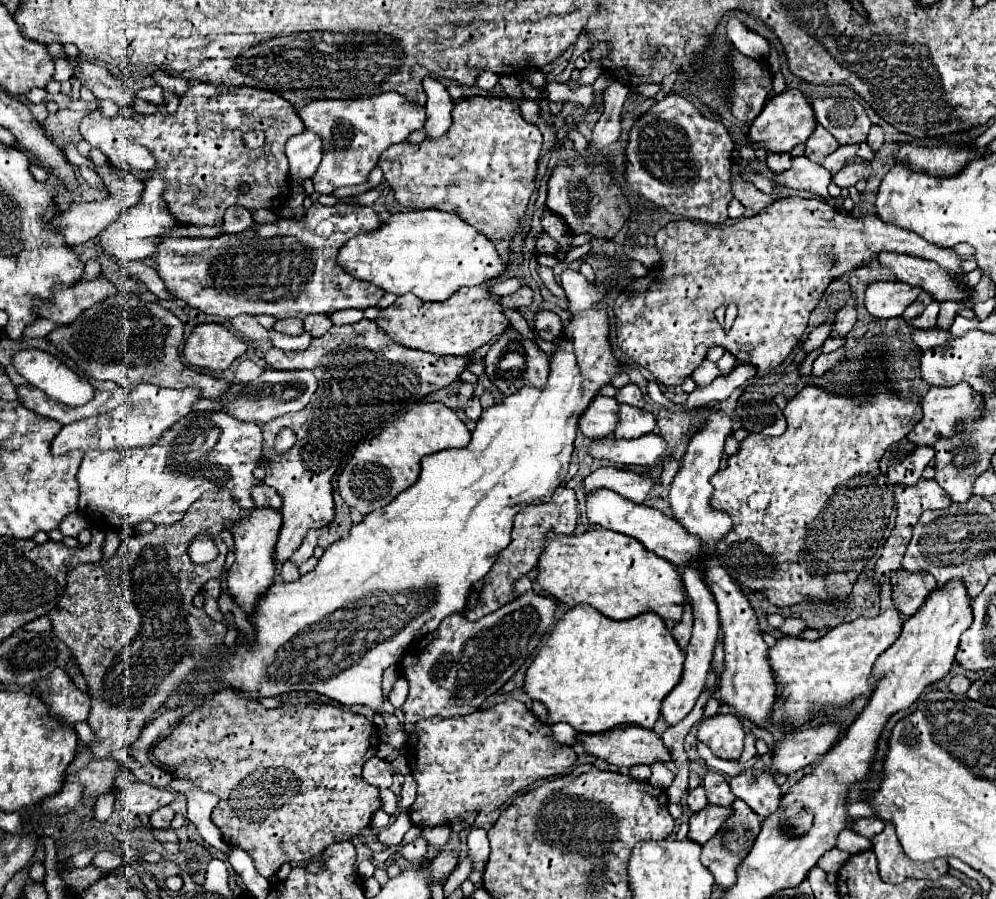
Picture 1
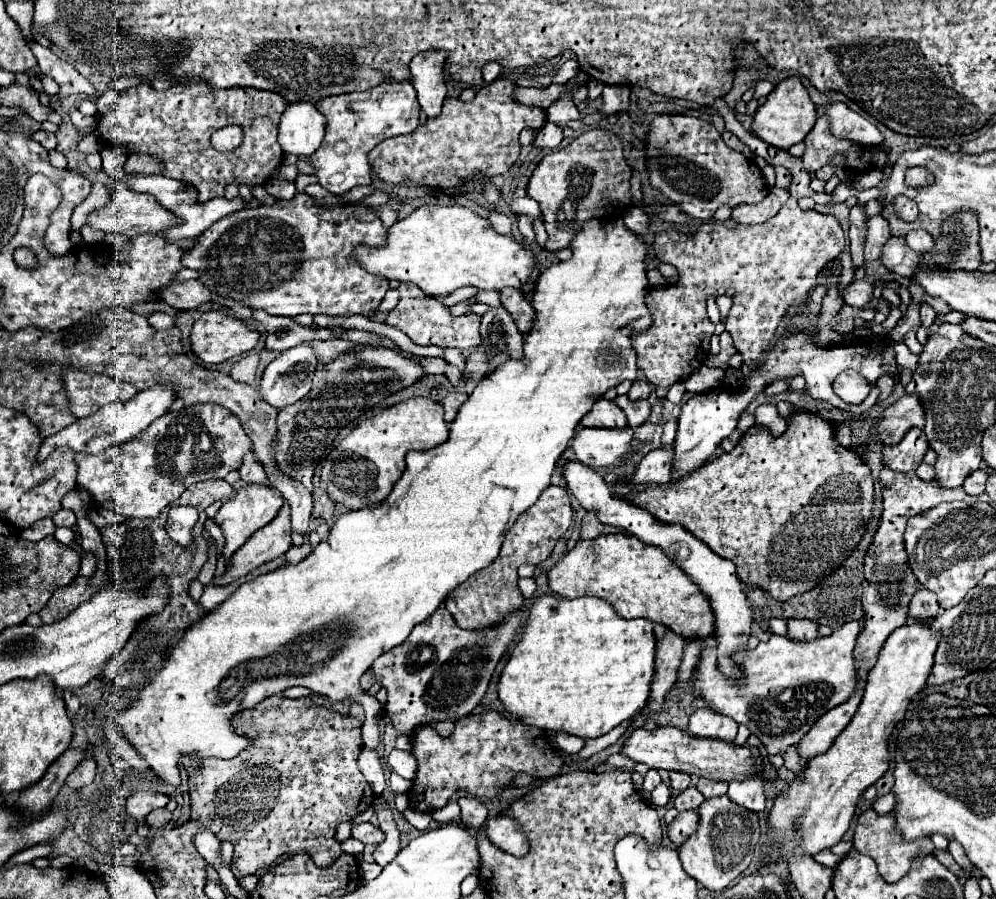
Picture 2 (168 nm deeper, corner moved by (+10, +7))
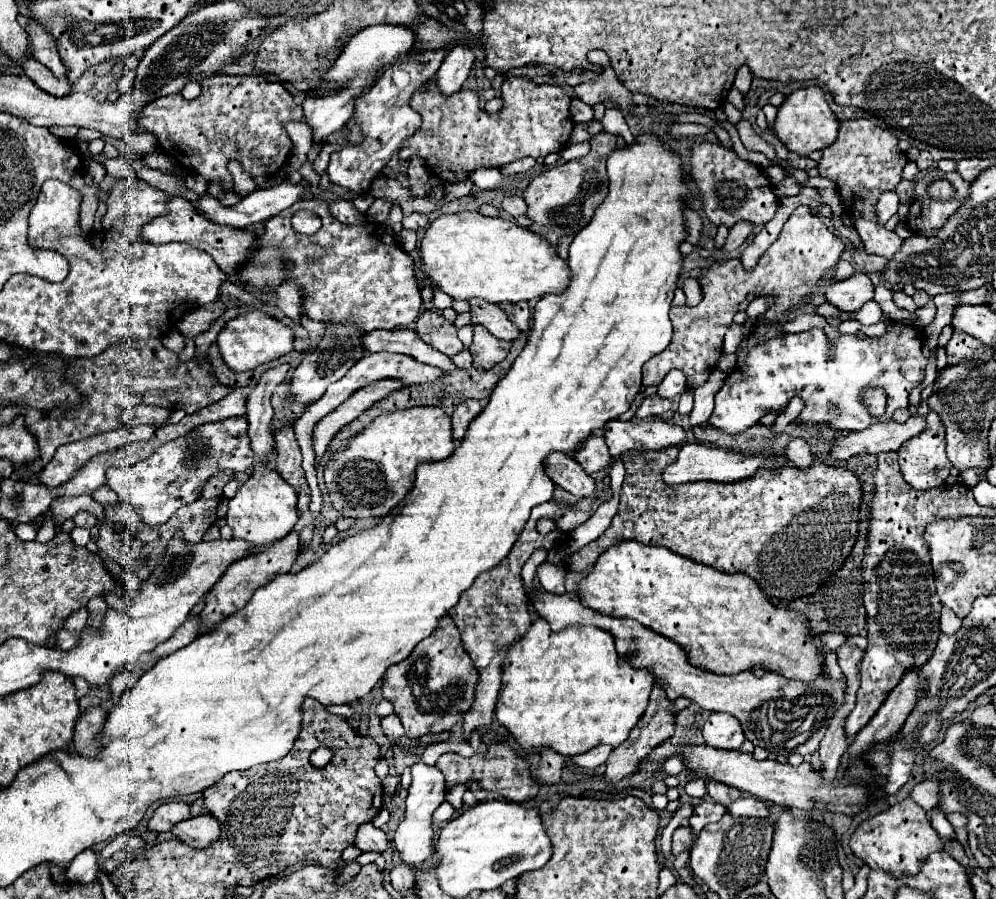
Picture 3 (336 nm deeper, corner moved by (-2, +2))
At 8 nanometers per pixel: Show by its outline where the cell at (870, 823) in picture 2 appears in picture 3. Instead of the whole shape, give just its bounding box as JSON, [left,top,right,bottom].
[850,798,944,878]

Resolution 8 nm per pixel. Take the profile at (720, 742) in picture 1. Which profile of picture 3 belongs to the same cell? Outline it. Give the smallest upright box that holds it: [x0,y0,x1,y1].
[704,714,746,750]

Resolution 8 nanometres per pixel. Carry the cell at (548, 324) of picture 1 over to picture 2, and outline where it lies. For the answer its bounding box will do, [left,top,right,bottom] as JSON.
[500,287,536,333]

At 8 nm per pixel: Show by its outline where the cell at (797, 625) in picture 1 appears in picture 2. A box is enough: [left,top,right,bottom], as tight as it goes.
[788,619,818,639]

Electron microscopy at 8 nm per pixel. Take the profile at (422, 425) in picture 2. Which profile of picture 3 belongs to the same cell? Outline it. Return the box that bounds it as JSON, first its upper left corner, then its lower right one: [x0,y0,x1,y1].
[324,408,456,518]

